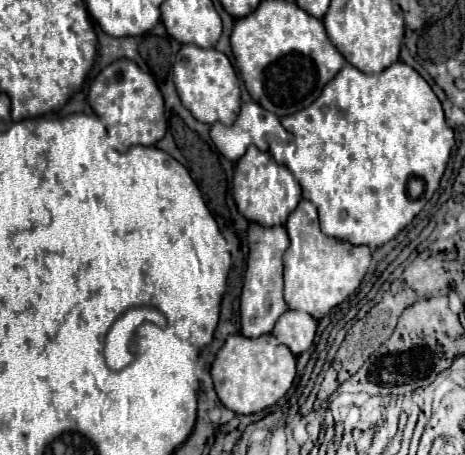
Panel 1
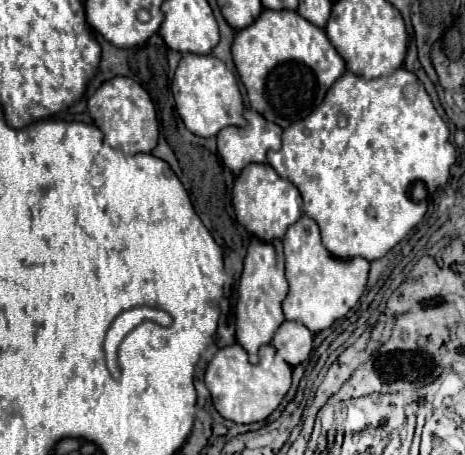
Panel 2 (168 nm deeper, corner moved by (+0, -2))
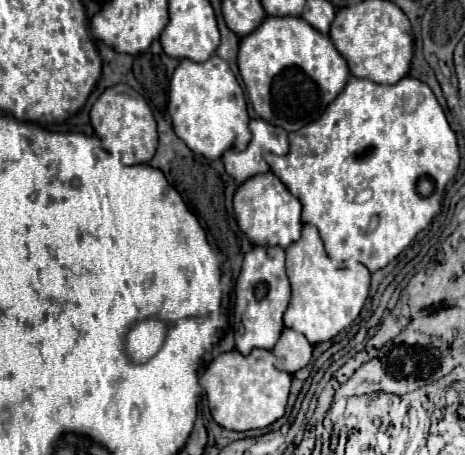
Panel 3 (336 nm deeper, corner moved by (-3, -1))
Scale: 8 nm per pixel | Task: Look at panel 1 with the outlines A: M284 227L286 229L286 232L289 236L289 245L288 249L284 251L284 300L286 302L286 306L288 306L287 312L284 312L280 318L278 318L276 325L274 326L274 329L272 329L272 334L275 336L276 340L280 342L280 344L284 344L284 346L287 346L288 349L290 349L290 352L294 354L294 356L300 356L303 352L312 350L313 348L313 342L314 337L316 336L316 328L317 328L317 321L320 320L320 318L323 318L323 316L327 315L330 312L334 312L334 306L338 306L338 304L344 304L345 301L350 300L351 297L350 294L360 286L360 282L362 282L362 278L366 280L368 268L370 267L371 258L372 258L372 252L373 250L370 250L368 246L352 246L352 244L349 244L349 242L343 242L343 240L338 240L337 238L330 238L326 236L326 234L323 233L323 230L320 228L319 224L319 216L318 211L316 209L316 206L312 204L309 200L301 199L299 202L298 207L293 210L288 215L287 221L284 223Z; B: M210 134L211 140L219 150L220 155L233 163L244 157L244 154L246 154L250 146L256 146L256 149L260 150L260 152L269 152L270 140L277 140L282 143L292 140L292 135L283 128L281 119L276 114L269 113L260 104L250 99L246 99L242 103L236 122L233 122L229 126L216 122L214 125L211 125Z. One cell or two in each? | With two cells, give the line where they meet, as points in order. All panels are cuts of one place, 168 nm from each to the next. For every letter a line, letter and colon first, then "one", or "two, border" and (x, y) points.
A: two, border (288, 309), (305, 311), (316, 321)
B: one

